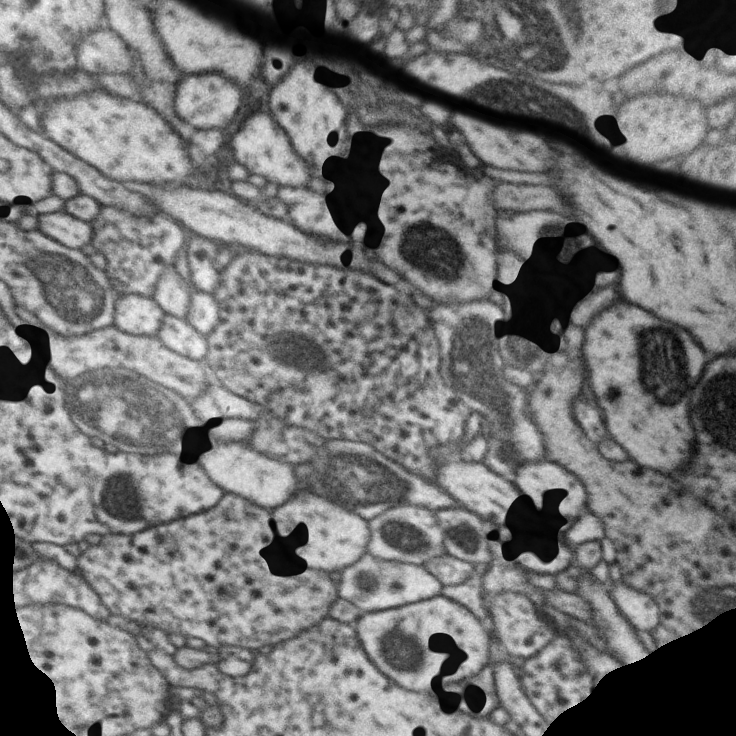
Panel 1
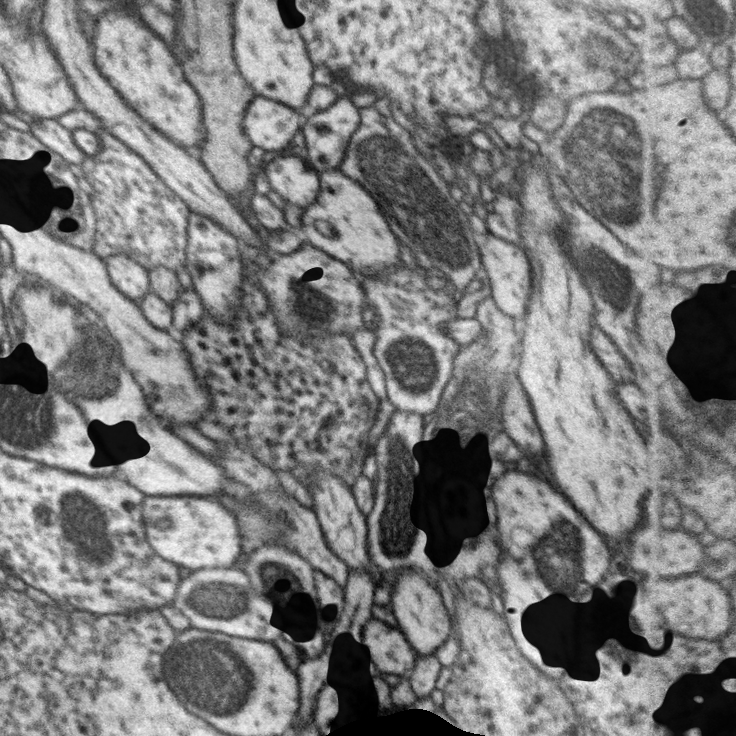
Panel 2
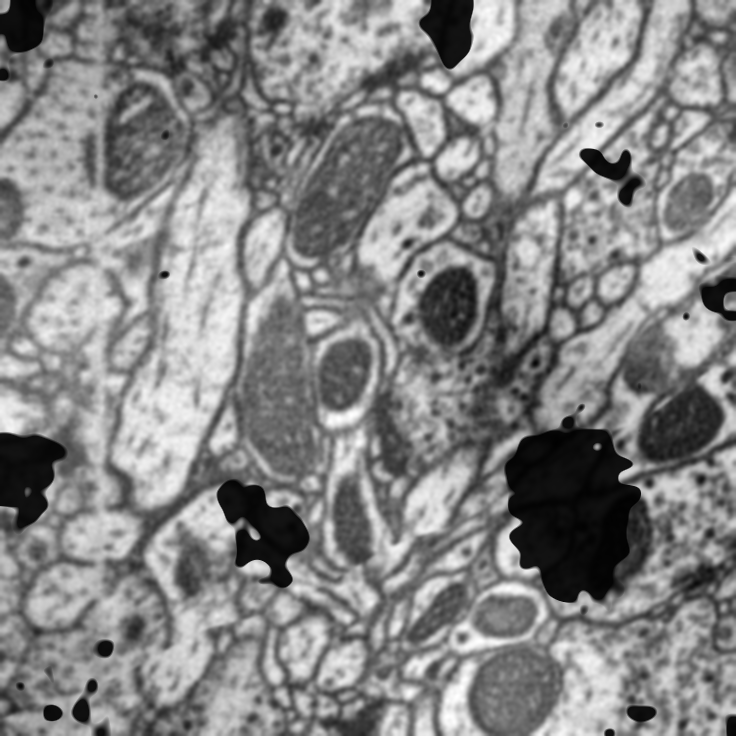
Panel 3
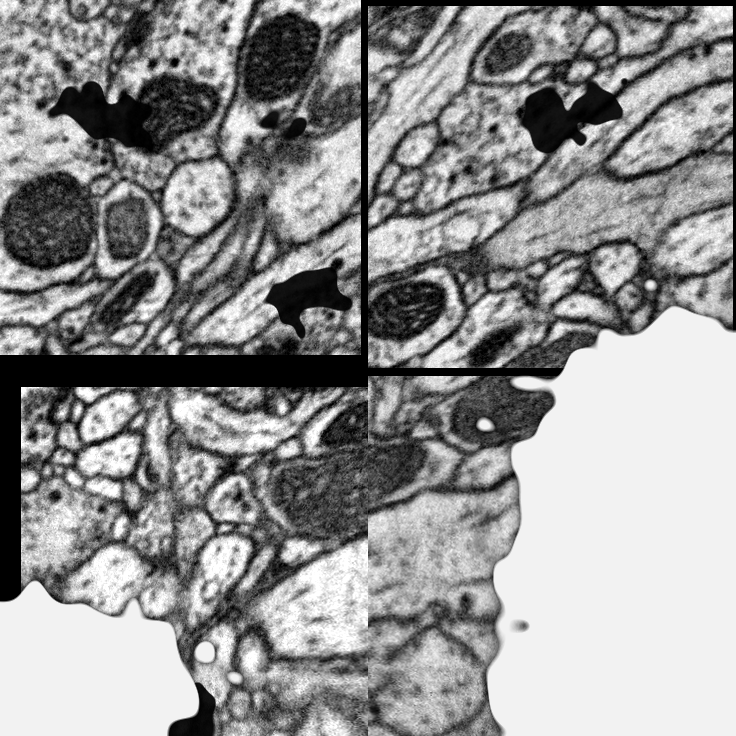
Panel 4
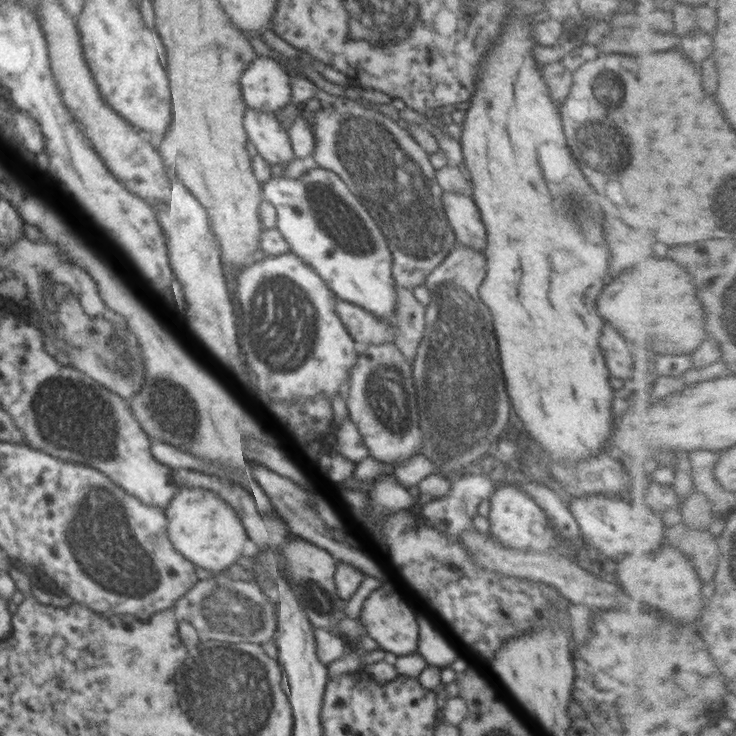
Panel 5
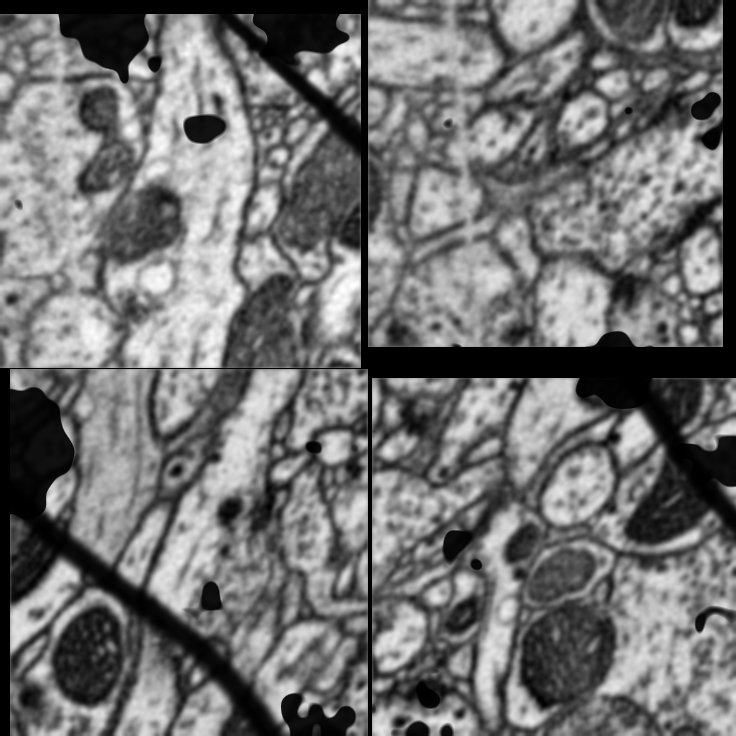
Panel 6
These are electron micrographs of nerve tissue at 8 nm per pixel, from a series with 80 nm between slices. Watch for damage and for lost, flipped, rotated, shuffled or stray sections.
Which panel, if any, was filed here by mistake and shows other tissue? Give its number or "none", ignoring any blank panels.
none

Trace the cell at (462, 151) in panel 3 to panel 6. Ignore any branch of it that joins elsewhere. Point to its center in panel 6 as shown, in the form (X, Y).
(54, 494)

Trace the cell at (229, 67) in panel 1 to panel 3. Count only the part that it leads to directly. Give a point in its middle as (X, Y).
(481, 24)

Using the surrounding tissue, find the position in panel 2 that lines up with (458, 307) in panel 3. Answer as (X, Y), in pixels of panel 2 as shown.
(298, 311)

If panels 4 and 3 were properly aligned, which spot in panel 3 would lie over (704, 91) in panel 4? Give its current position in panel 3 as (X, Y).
(641, 19)

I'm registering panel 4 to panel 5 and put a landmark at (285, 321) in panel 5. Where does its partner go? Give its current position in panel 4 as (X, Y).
(402, 313)

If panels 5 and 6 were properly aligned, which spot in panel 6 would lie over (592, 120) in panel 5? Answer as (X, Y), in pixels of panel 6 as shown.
(117, 142)

